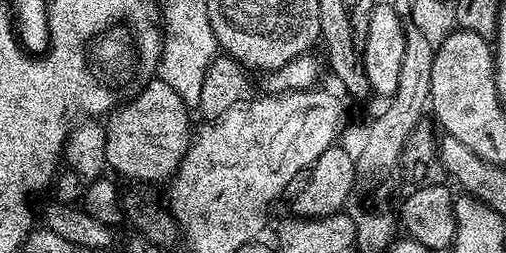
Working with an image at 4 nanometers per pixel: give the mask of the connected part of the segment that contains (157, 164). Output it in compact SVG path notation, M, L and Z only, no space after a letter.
M151 79L133 97L122 102L105 122L106 163L130 183L165 182L174 176L188 151L191 110L161 79Z

